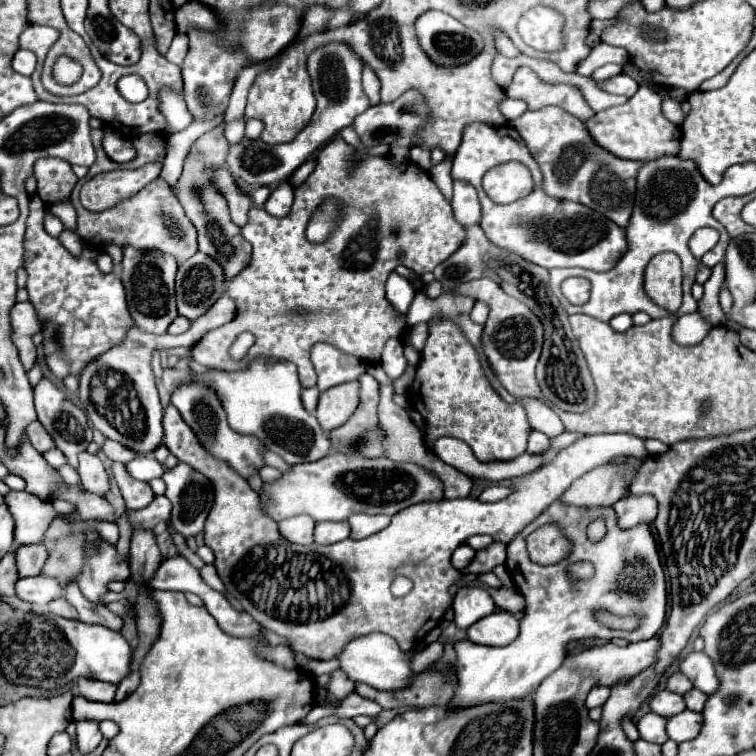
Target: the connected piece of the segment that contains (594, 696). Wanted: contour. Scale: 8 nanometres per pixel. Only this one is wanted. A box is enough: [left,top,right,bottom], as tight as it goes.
[586,686,610,708]

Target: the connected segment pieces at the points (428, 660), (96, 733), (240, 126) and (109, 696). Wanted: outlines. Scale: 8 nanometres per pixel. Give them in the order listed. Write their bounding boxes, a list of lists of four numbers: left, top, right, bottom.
[[412,642,444,674],[76,720,102,754],[226,122,244,144],[78,678,116,702]]

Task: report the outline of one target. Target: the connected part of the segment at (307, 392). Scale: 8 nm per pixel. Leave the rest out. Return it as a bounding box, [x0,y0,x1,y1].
[302,388,320,414]

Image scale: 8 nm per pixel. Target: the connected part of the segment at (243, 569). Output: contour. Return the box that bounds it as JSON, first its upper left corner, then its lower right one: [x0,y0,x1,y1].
[164,404,648,660]

